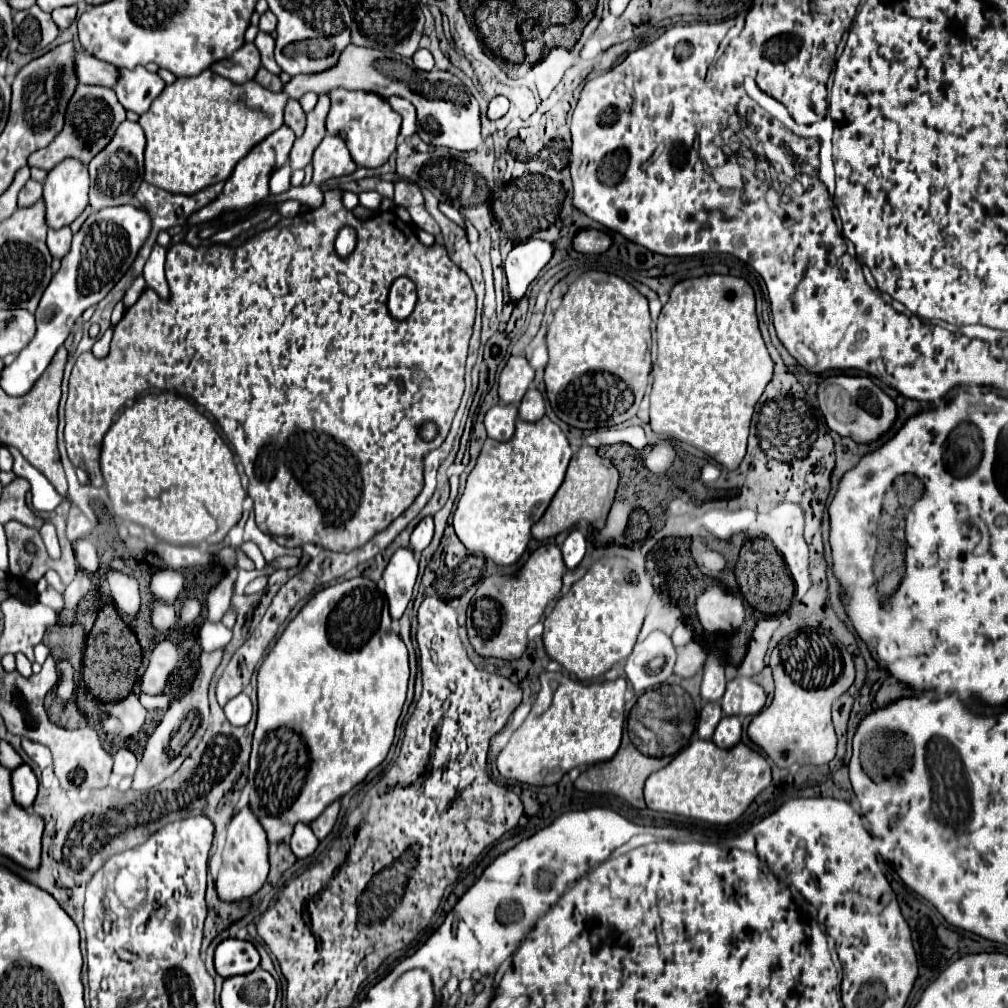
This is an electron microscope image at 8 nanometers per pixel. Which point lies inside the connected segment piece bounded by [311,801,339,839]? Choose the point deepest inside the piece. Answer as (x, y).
(322, 825)

